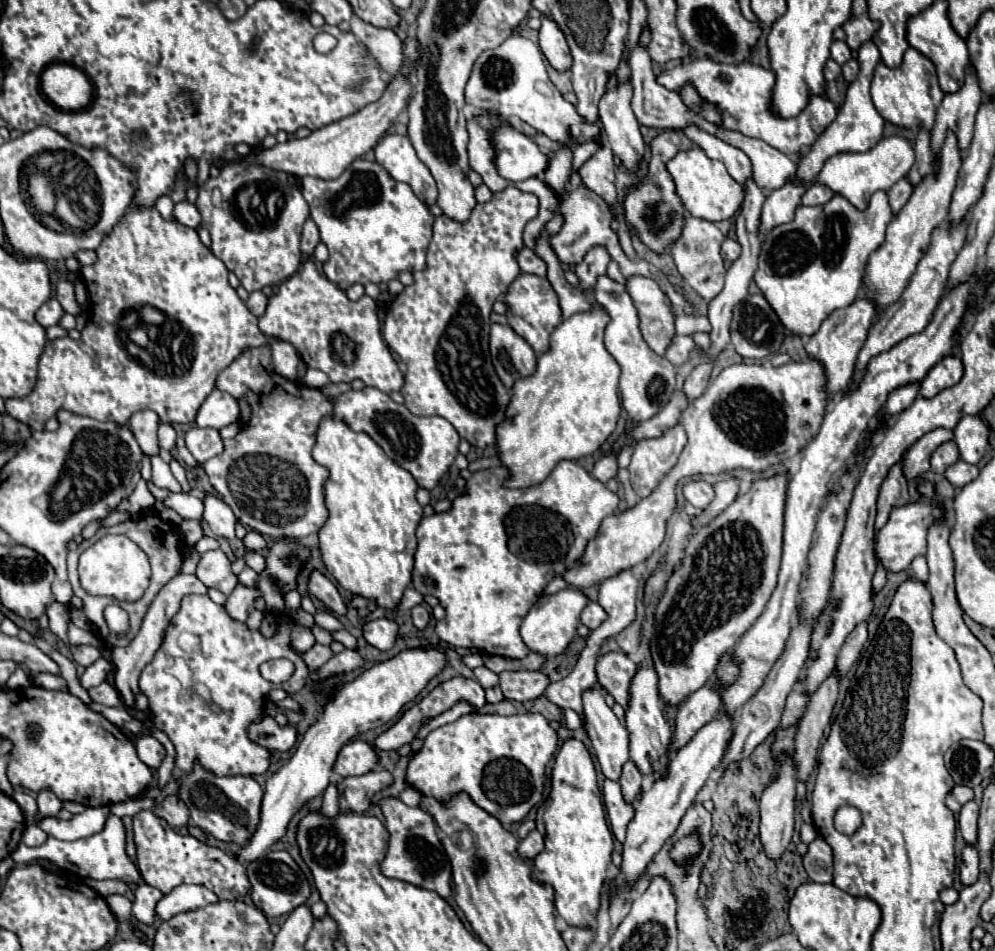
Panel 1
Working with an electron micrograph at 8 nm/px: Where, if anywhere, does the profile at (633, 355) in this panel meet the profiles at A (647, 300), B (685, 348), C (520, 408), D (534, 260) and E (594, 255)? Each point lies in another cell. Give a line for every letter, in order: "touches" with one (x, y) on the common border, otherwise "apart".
A: touches (639, 323)
B: touches (671, 362)
C: touches (610, 353)
D: apart
E: touches (596, 281)

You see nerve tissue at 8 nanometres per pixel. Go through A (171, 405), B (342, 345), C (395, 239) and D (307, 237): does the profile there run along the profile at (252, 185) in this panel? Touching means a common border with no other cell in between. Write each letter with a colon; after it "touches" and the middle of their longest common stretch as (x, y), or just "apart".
A: touches (220, 259)
B: touches (292, 274)
C: touches (305, 199)
D: touches (300, 235)

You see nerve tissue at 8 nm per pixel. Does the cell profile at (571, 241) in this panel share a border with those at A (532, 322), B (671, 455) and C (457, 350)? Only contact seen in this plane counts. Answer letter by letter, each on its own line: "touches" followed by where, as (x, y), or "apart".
A: apart
B: apart
C: touches (537, 212)

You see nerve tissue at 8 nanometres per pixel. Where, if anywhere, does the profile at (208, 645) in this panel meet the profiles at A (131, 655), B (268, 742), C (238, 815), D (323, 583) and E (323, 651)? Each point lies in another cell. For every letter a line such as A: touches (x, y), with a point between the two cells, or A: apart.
A: touches (177, 612)
B: touches (251, 740)
C: touches (212, 772)
D: apart
E: touches (303, 662)

